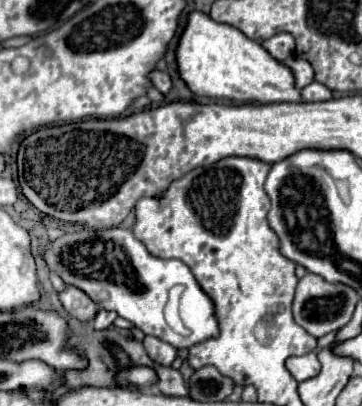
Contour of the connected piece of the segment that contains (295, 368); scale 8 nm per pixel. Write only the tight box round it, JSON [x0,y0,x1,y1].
[286,353,320,383]

